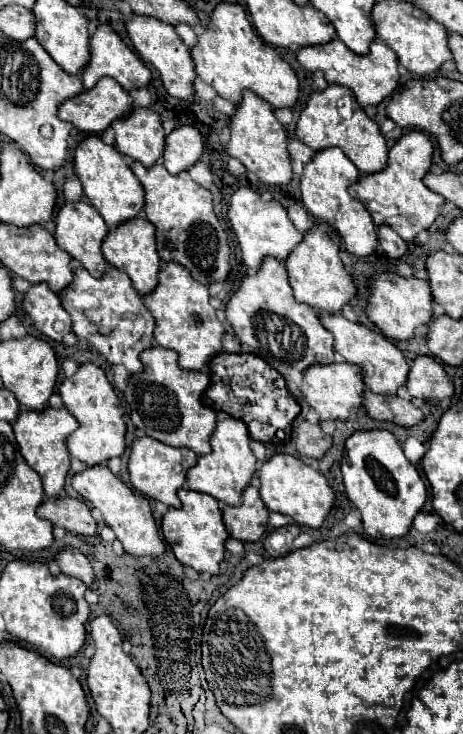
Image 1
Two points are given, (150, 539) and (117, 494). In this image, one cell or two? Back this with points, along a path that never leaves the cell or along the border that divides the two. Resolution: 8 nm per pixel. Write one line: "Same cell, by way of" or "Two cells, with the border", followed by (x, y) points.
Same cell, by way of (146, 526), (128, 504)

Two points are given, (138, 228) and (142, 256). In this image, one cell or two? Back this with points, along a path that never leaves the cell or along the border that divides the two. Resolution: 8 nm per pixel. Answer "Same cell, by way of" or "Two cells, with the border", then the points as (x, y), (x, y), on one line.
Same cell, by way of (139, 247)

